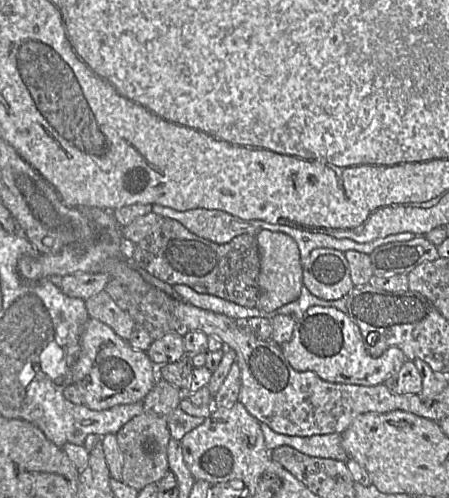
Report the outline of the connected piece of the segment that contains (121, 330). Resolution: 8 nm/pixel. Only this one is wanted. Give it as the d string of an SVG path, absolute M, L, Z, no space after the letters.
M104 290L85 300L85 306L90 318L108 325L120 338L130 341L136 323Z

